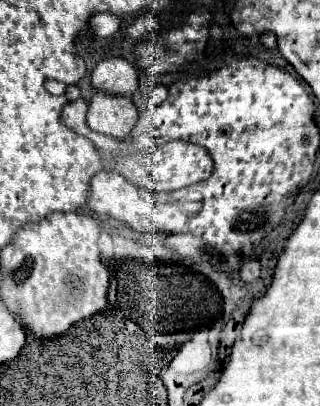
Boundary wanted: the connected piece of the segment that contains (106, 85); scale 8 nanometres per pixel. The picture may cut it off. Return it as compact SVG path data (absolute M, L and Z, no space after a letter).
M110 57L94 67L90 85L108 95L132 95L138 89L138 73L126 59Z

